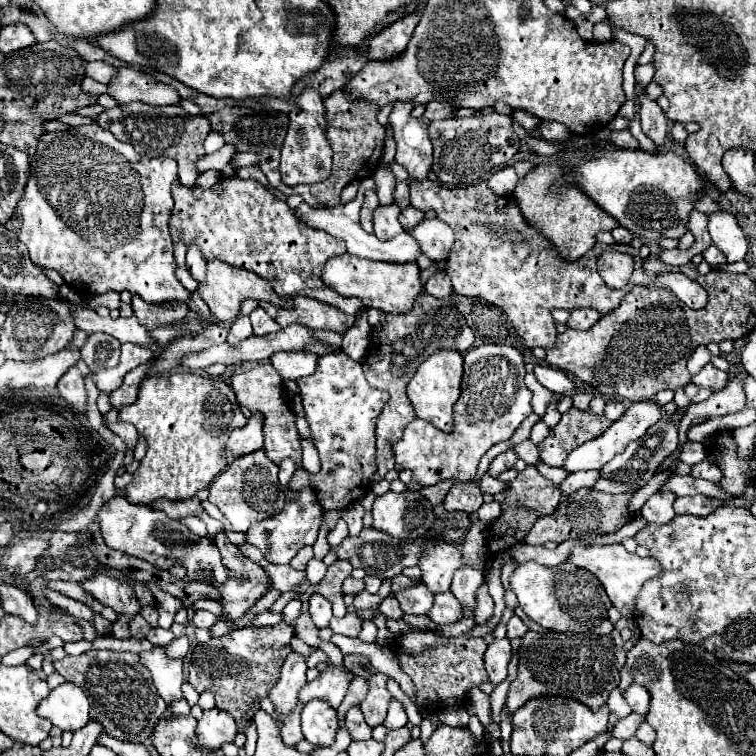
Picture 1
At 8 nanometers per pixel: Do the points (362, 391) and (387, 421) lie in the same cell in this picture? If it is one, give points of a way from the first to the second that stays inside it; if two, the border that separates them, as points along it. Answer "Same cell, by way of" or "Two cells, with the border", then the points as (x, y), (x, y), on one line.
Two cells, with the border (361, 362), (369, 385), (382, 389), (390, 395), (389, 400), (385, 403), (381, 414), (376, 420), (377, 470), (371, 477), (371, 487)

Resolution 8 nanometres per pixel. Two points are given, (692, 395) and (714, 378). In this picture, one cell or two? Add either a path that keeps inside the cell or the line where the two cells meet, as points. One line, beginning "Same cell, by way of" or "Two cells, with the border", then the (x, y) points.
Two cells, with the border (690, 382), (697, 385), (697, 387), (711, 389), (711, 391), (714, 392)

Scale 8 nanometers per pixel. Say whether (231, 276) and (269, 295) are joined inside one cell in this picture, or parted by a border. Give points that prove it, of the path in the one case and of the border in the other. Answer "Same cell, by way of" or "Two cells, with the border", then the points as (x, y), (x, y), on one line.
Same cell, by way of (250, 293)

